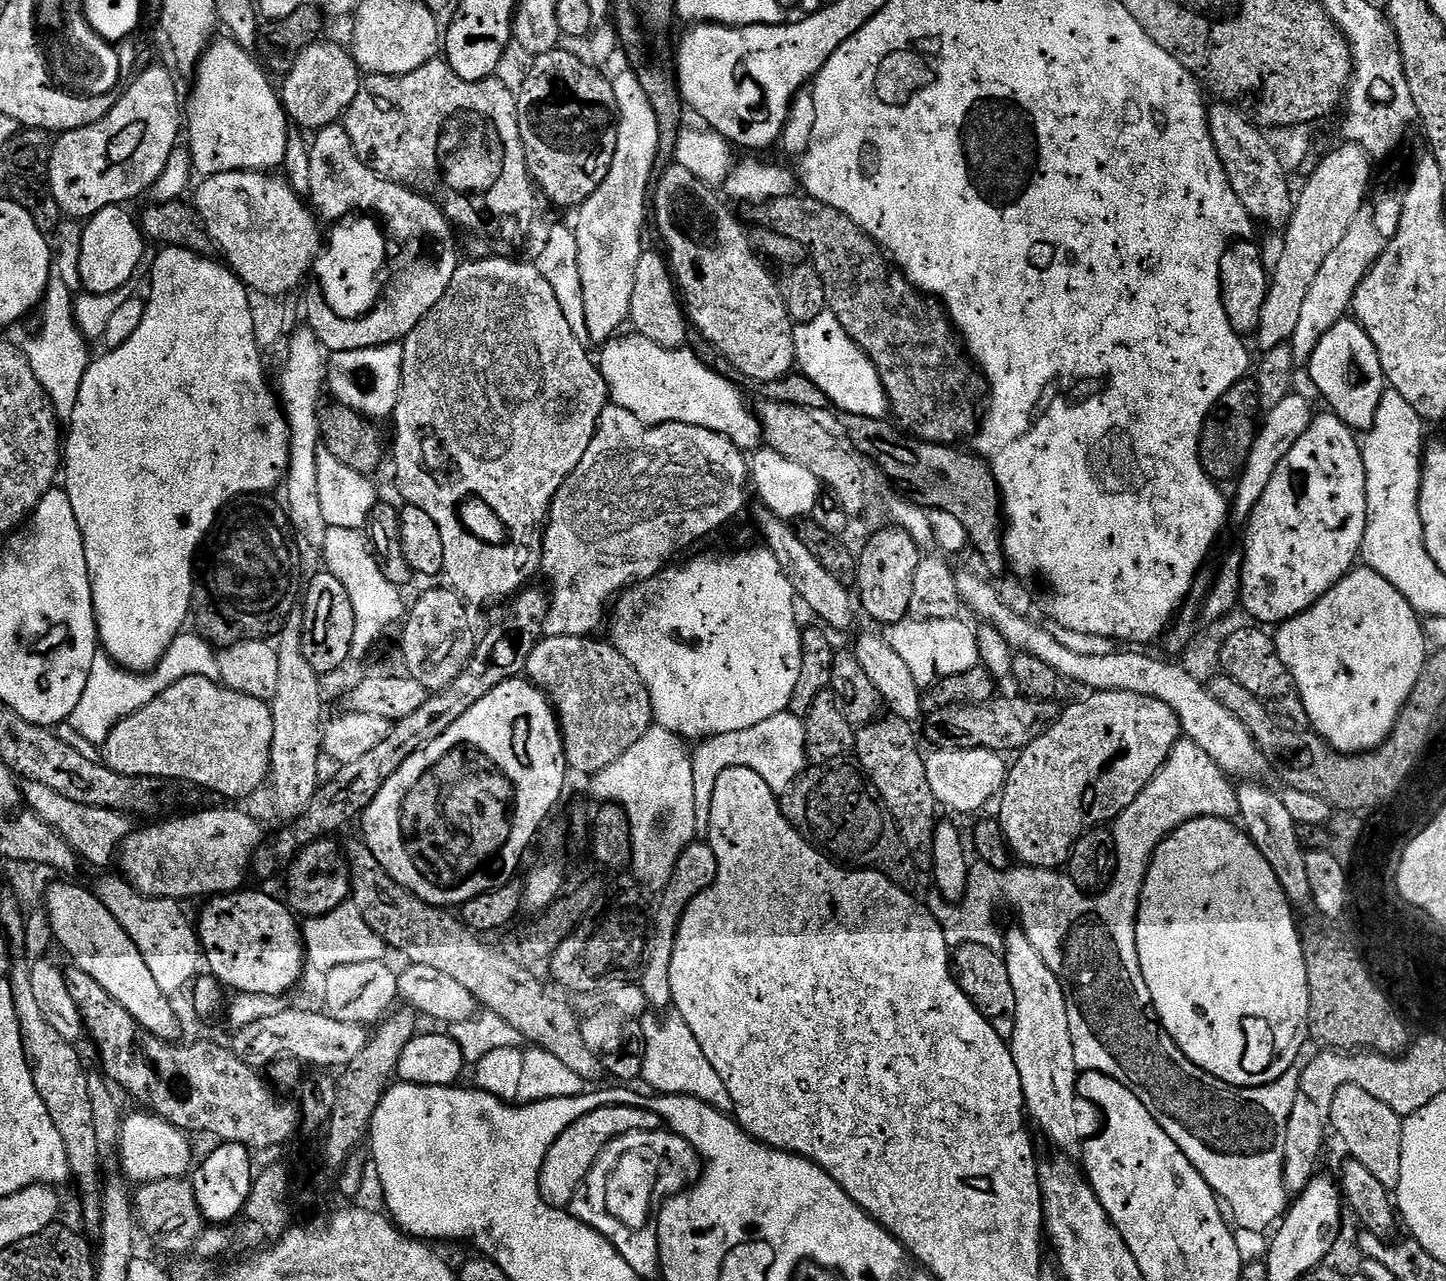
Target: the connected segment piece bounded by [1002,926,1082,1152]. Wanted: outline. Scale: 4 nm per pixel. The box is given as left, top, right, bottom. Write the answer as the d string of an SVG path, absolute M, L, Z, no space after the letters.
M1013 926L1009 930L1008 937L1004 940L1004 948L1002 947L1002 955L1006 962L1006 970L1010 970L1010 986L1014 986L1016 1029L1010 1047L1014 1066L1018 1066L1018 1078L1022 1078L1027 1115L1035 1127L1037 1124L1048 1135L1050 1143L1057 1144L1064 1152L1072 1152L1075 1148L1077 1151L1082 1144L1082 1135L1080 1136L1080 1112L1076 1109L1078 1069L1074 1058L1074 1042L1070 1038L1069 993L1054 974L1054 970L1050 970L1050 966L1042 962L1042 954L1034 950L1023 928Z

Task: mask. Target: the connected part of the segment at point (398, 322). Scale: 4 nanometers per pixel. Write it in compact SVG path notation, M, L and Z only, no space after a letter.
M440 244L436 248L436 256L423 256L418 249L412 248L404 252L396 260L396 281L383 289L379 303L367 316L358 320L347 320L334 314L326 302L323 291L319 287L312 288L308 297L302 300L302 312L308 320L307 327L316 332L316 336L325 342L331 340L348 340L354 348L377 348L383 344L394 344L403 341L410 335L414 326L418 326L430 314L434 306L446 294L450 282L458 267L456 248L452 244Z

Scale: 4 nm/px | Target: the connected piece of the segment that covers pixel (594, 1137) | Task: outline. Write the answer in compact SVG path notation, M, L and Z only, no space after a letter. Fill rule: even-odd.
M624 1104L600 1107L583 1115L567 1127L547 1151L542 1170L539 1171L540 1197L552 1209L563 1211L571 1207L574 1194L591 1177L598 1158L611 1140L628 1132L661 1131L663 1126L661 1116L653 1111L638 1110L637 1107L626 1107Z

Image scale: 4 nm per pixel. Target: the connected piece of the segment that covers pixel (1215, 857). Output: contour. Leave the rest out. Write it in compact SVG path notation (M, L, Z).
M1213 816L1198 818L1183 824L1174 830L1156 847L1152 856L1152 865L1148 868L1144 889L1140 895L1140 909L1136 915L1136 945L1138 946L1138 962L1142 966L1142 978L1146 978L1146 986L1150 986L1150 998L1176 1045L1202 1070L1214 1074L1227 1084L1239 1088L1257 1088L1263 1084L1272 1084L1297 1067L1296 1059L1304 1048L1304 1039L1310 1036L1308 1015L1310 1014L1310 986L1308 985L1308 967L1304 957L1305 941L1300 940L1300 932L1296 929L1296 920L1292 917L1294 908L1288 902L1283 887L1275 877L1270 863L1256 849L1254 842L1243 827L1232 820L1219 820Z

